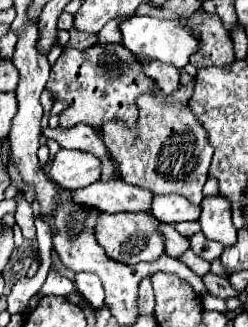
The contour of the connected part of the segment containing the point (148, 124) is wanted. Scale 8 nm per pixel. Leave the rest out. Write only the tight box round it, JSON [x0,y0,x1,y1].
[102,58,214,204]

